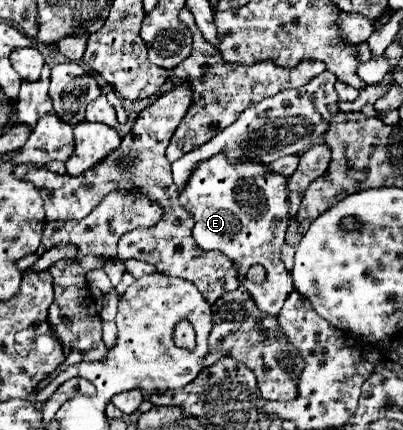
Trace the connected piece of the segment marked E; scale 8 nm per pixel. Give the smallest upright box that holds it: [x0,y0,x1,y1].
[179,154,293,316]

